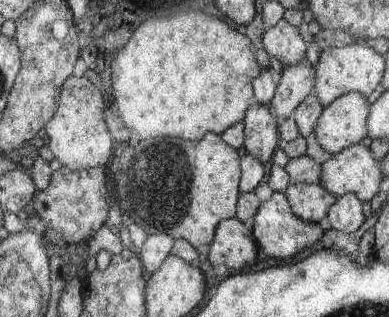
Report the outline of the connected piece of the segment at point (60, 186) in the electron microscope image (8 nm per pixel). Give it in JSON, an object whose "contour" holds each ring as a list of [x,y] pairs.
{"contour":[[[63,165],[52,171],[47,188],[37,190],[32,198],[33,208],[40,219],[41,227],[61,233],[67,245],[85,242],[85,238],[93,236],[93,232],[97,232],[105,224],[109,214],[106,168],[100,166],[71,170]]]}

